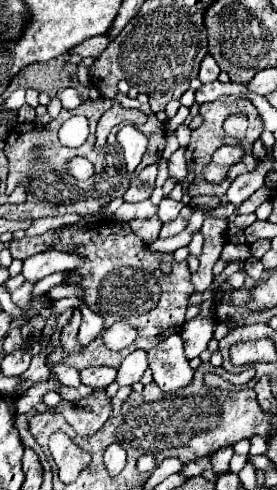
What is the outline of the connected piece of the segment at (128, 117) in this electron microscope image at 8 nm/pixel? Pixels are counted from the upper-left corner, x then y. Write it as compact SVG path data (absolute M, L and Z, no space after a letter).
M118 102L112 104L112 108L103 114L98 122L98 146L106 144L106 136L119 123L129 123L132 125L144 124L148 116L144 116L140 110L126 110Z

